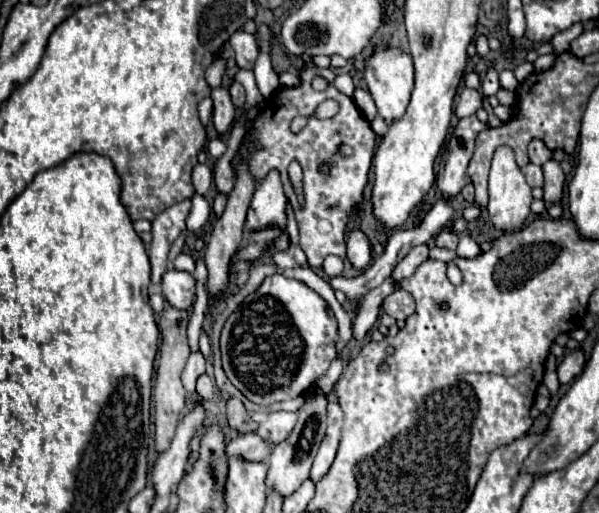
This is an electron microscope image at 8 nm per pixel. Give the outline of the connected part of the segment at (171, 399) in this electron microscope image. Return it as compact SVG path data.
M167 307L159 315L159 333L161 333L161 349L157 359L157 379L155 379L155 451L163 453L171 445L171 437L175 435L175 427L179 423L179 413L185 407L185 387L181 383L181 373L185 369L187 357L189 357L189 343L187 343L187 311L179 311L173 307Z

